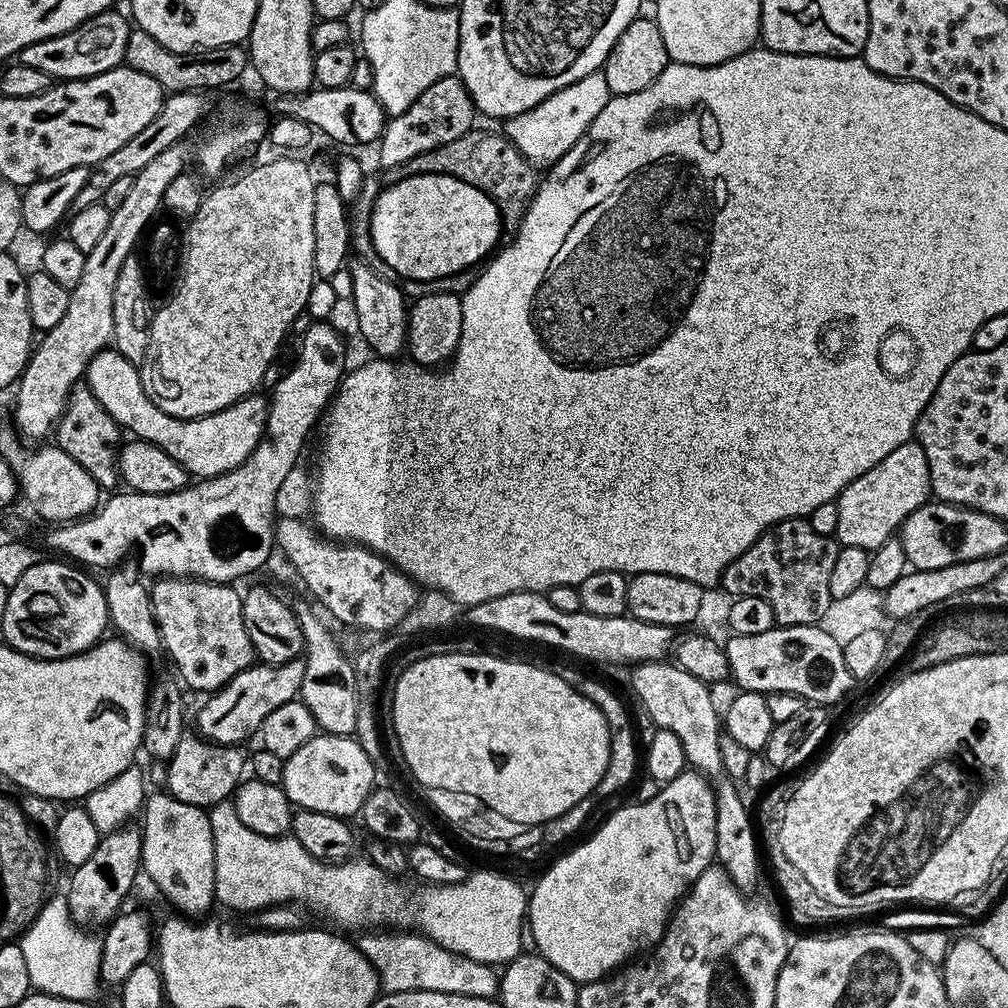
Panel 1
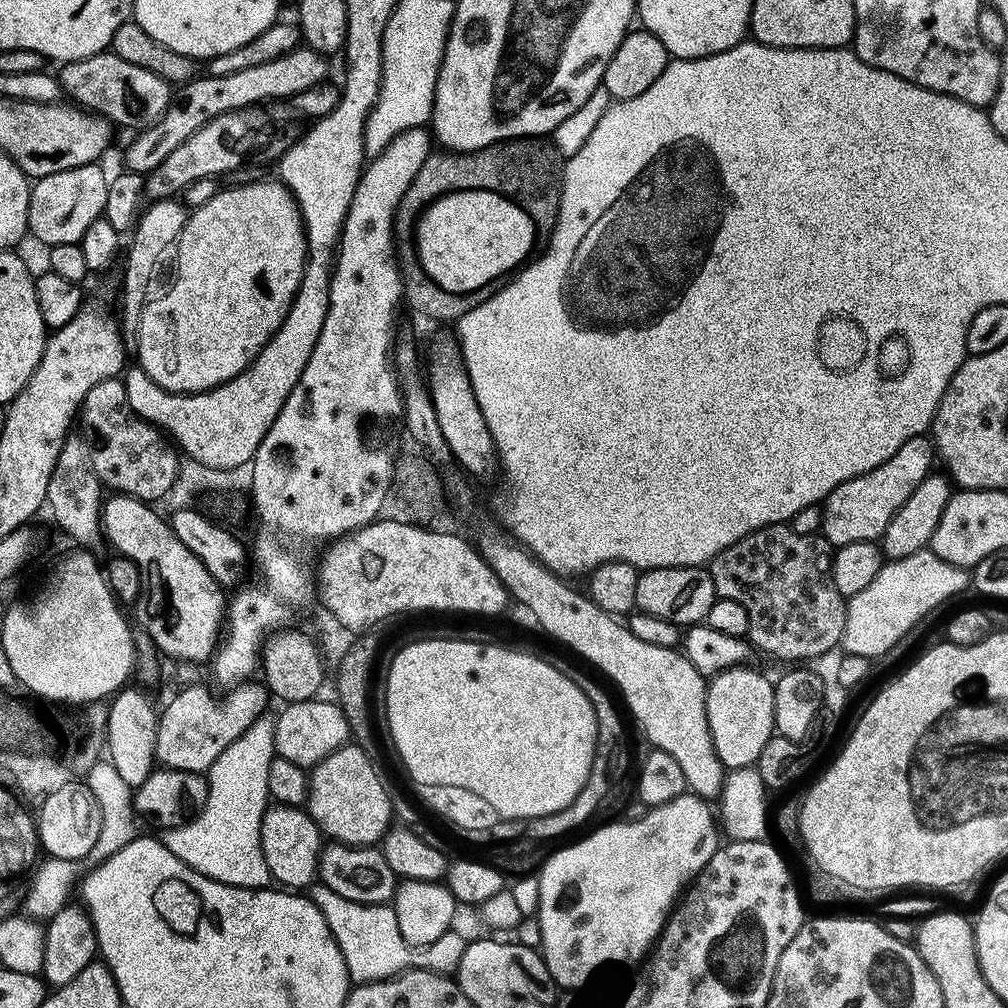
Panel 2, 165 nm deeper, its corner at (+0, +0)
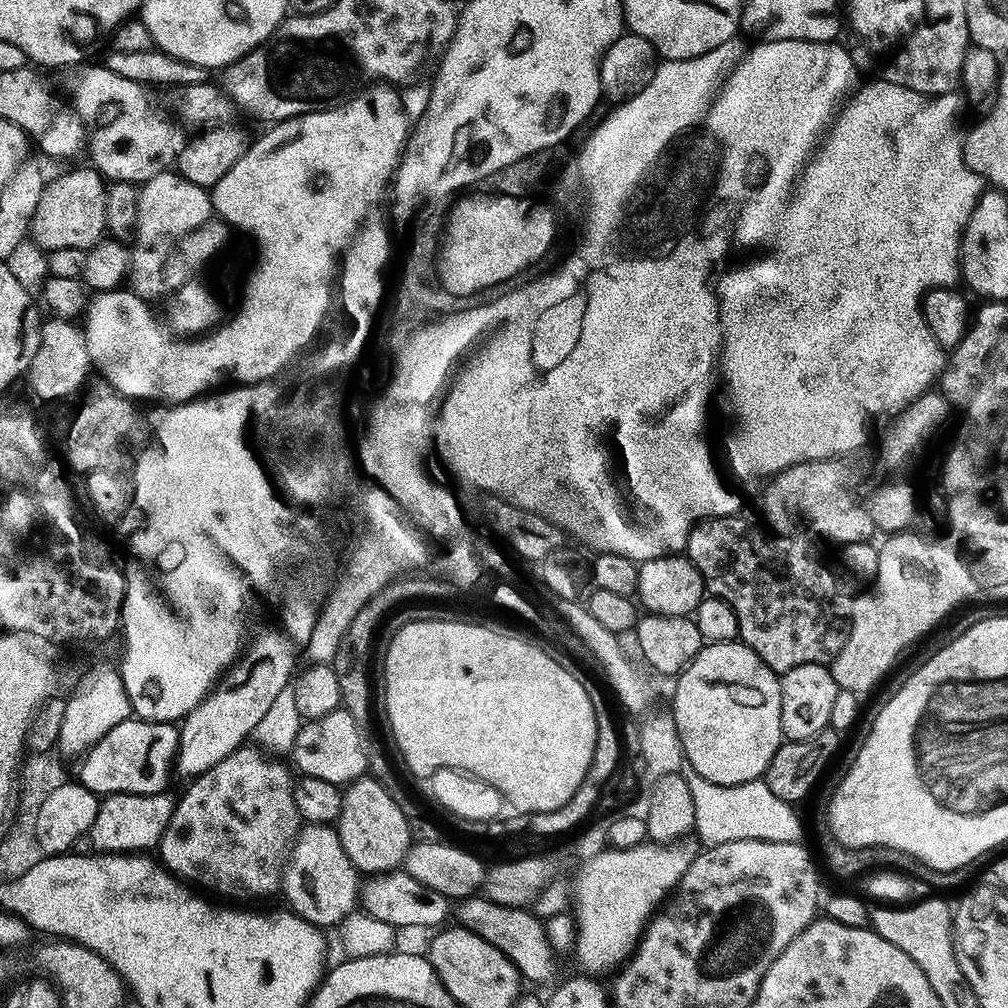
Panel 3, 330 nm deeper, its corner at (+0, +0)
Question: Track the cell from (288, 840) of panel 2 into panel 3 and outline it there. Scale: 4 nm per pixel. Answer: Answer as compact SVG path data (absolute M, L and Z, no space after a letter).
M308 824L296 833L286 857L282 873L282 893L289 900L291 911L297 912L321 930L339 925L354 912L362 883L356 868L350 862L335 827L327 824Z

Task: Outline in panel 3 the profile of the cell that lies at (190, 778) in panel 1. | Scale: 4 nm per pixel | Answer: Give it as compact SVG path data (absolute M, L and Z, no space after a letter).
M167 791L155 792L147 796L146 794L114 794L103 797L95 814L94 823L85 836L85 843L93 853L102 852L123 852L125 854L144 854L155 849L159 845L160 838L172 817L172 811L176 808L176 800L168 797Z

